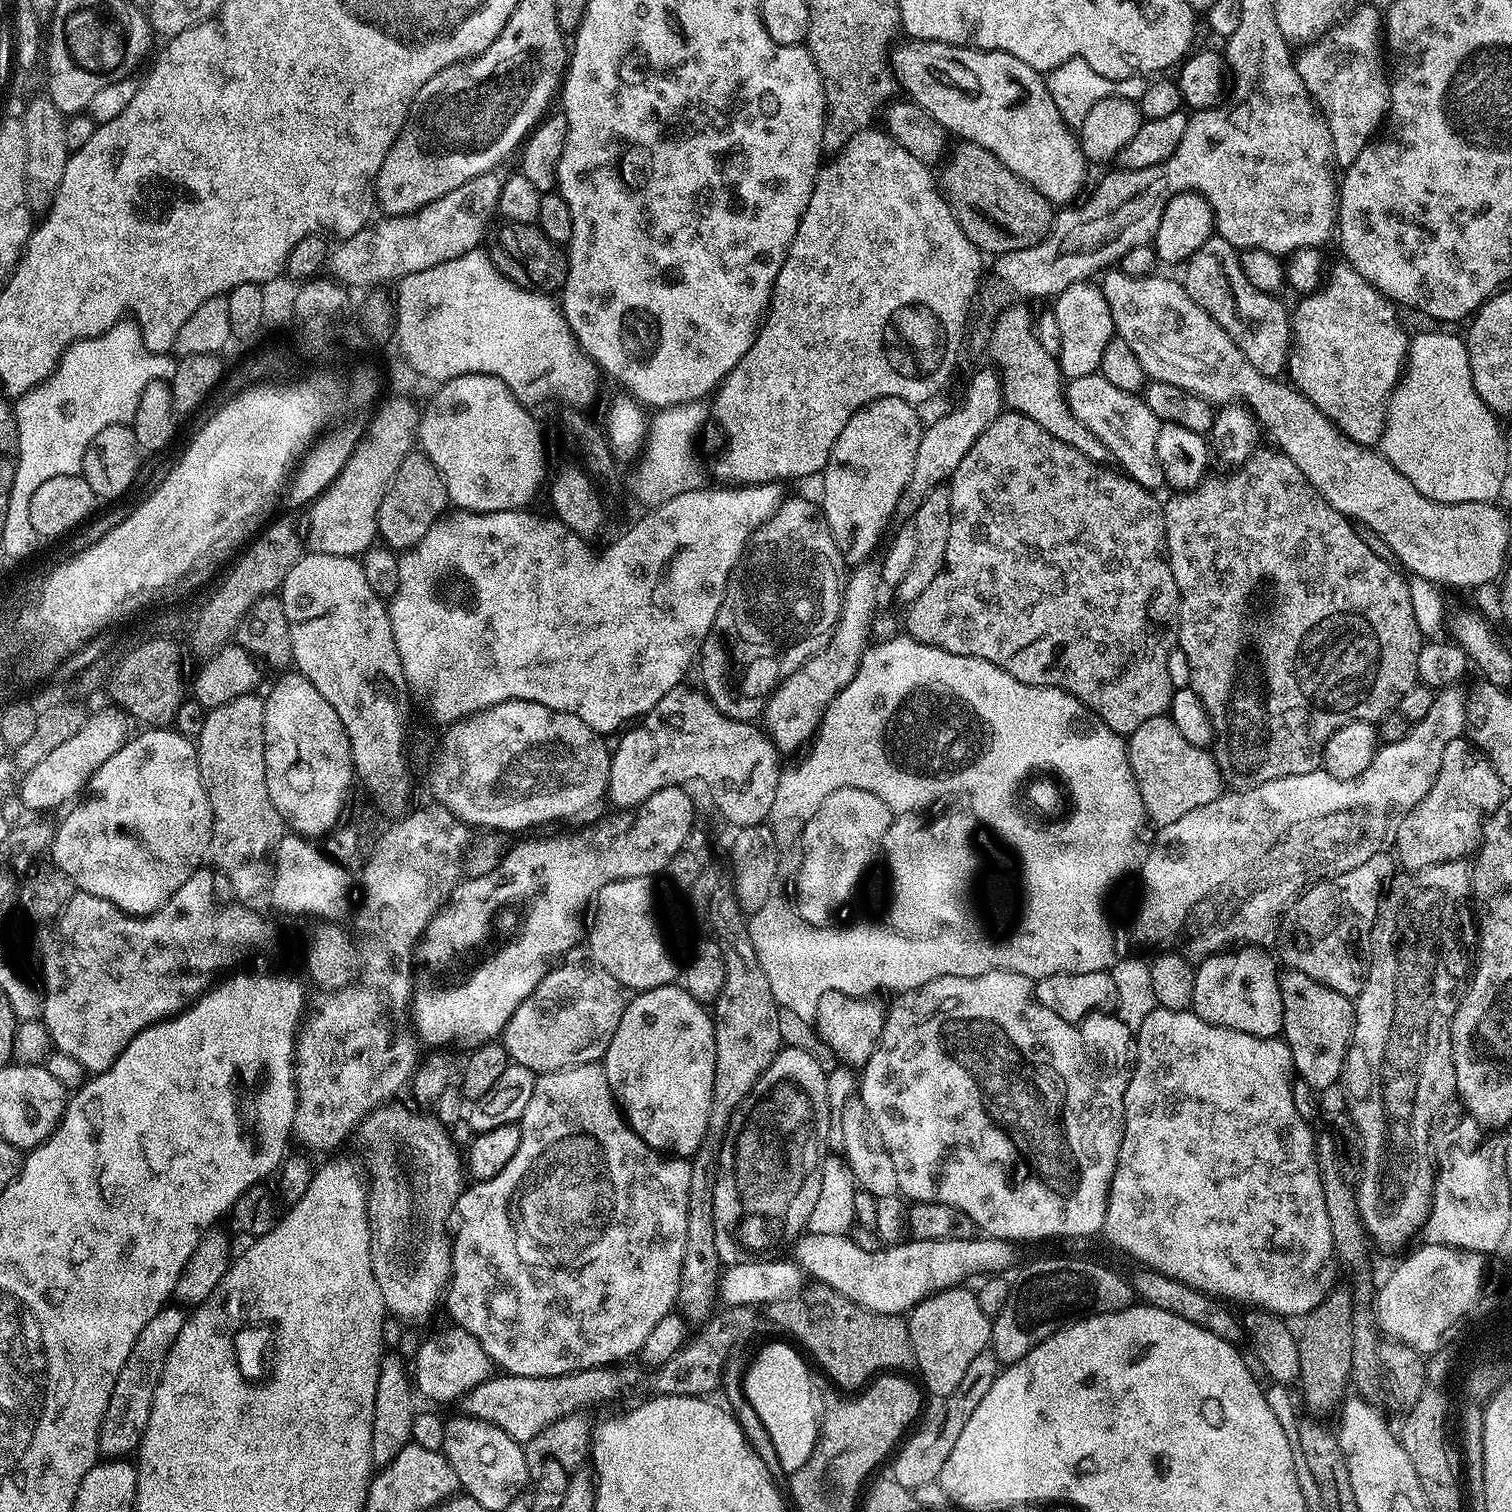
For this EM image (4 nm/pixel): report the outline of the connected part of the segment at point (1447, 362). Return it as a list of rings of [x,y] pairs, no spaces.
[[[1420,332],[1411,337],[1407,350],[1407,361],[1402,369],[1402,375],[1392,390],[1392,395],[1388,397],[1386,409],[1386,419],[1384,421],[1384,434],[1378,441],[1379,451],[1410,482],[1421,492],[1427,500],[1437,500],[1443,504],[1457,504],[1458,502],[1482,502],[1483,500],[1495,501],[1499,494],[1499,483],[1502,482],[1504,466],[1504,432],[1498,425],[1498,417],[1495,412],[1491,412],[1478,398],[1478,390],[1474,390],[1474,378],[1470,374],[1470,358],[1468,357],[1468,346],[1463,339],[1460,340],[1452,332]]]

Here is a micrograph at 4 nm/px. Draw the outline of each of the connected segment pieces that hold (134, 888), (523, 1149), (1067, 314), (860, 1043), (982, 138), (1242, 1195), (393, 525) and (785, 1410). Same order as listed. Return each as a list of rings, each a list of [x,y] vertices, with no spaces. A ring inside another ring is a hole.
[[[171,727],[168,728],[156,728],[153,732],[142,733],[141,736],[133,735],[128,743],[123,744],[110,759],[102,762],[102,766],[88,781],[86,795],[79,803],[72,806],[77,806],[77,808],[69,807],[67,809],[67,811],[69,810],[68,817],[61,822],[60,829],[58,827],[55,829],[50,841],[50,853],[52,852],[53,860],[51,863],[59,871],[66,873],[79,891],[89,892],[98,898],[106,898],[111,904],[121,908],[123,912],[135,917],[149,916],[151,912],[158,911],[194,875],[196,869],[205,863],[206,857],[209,855],[208,843],[212,837],[212,811],[210,810],[210,802],[206,798],[206,790],[202,786],[196,746],[189,737],[183,736],[181,732],[177,732]]]
[[[600,1062],[579,1064],[578,1066],[563,1068],[557,1072],[537,1075],[534,1092],[530,1094],[530,1102],[526,1102],[526,1110],[520,1115],[518,1123],[520,1125],[520,1137],[518,1138],[518,1148],[514,1150],[514,1158],[510,1158],[510,1162],[506,1162],[506,1166],[502,1166],[502,1170],[498,1174],[494,1174],[494,1178],[473,1183],[471,1185],[473,1188],[465,1187],[456,1200],[454,1216],[457,1221],[460,1219],[460,1225],[457,1228],[455,1225],[454,1228],[452,1278],[448,1281],[446,1289],[446,1308],[448,1304],[448,1312],[452,1315],[451,1323],[455,1327],[474,1334],[474,1338],[478,1338],[482,1350],[486,1350],[486,1354],[492,1360],[493,1365],[510,1376],[561,1376],[567,1372],[581,1372],[587,1368],[612,1366],[620,1362],[616,1360],[624,1360],[627,1356],[635,1357],[639,1353],[642,1342],[646,1342],[646,1338],[650,1335],[650,1330],[654,1330],[654,1326],[658,1326],[658,1322],[662,1322],[662,1318],[669,1316],[676,1308],[678,1278],[682,1268],[682,1249],[686,1246],[686,1198],[690,1196],[690,1163],[684,1158],[673,1158],[671,1155],[661,1154],[646,1142],[642,1142],[642,1138],[638,1138],[636,1131],[624,1119],[616,1099],[612,1097],[612,1091],[606,1082],[603,1063]]]
[[[1092,282],[1072,284],[1055,297],[1054,317],[1058,322],[1059,333],[1062,336],[1062,348],[1058,361],[1063,375],[1068,380],[1091,376],[1102,362],[1102,353],[1114,339],[1116,327],[1110,314],[1110,306],[1104,297],[1103,287],[1092,285]]]
[[[827,992],[816,1007],[814,1027],[819,1039],[841,1060],[849,1069],[863,1069],[864,1064],[874,1054],[877,1044],[880,1043],[882,1026],[886,1015],[885,1005],[879,1004],[876,998],[868,996],[851,996],[841,992]]]
[[[933,40],[901,43],[891,53],[893,71],[899,85],[909,92],[911,103],[926,110],[944,127],[945,133],[961,136],[961,141],[984,147],[1024,180],[1053,206],[1068,206],[1084,188],[1090,164],[1085,159],[1077,133],[1058,114],[1054,98],[1050,98],[1047,79],[1035,72],[1022,58],[1005,52],[986,52],[959,44],[939,44]]]
[[[1158,1006],[1153,1012],[1146,1014],[1146,1022],[1142,1022],[1142,1026],[1134,1036],[1134,1067],[1131,1069],[1128,1077],[1128,1085],[1126,1086],[1126,1094],[1124,1095],[1124,1133],[1122,1134],[1122,1142],[1118,1150],[1118,1162],[1112,1175],[1112,1187],[1108,1190],[1108,1205],[1106,1206],[1106,1218],[1104,1219],[1102,1236],[1105,1236],[1118,1251],[1125,1252],[1128,1256],[1133,1256],[1136,1259],[1135,1263],[1137,1265],[1153,1268],[1154,1271],[1166,1274],[1170,1278],[1174,1278],[1194,1290],[1204,1292],[1208,1296],[1219,1298],[1224,1302],[1231,1302],[1233,1305],[1249,1304],[1247,1306],[1249,1309],[1275,1312],[1281,1318],[1289,1318],[1288,1316],[1303,1318],[1308,1313],[1319,1308],[1326,1294],[1322,1291],[1314,1290],[1314,1273],[1318,1270],[1318,1267],[1324,1266],[1324,1260],[1334,1260],[1330,1219],[1329,1215],[1326,1214],[1326,1201],[1323,1198],[1323,1182],[1320,1180],[1320,1164],[1317,1160],[1317,1141],[1314,1137],[1312,1138],[1313,1125],[1309,1121],[1303,1120],[1298,1114],[1298,1110],[1294,1110],[1293,1083],[1294,1069],[1292,1066],[1292,1055],[1283,1039],[1242,1034],[1238,1030],[1214,1026],[1213,1024],[1206,1023],[1202,1018],[1198,1018],[1196,1013],[1191,1010],[1187,1012],[1175,1012],[1174,1010],[1166,1010]]]
[[[413,450],[404,459],[402,466],[398,466],[398,474],[394,474],[382,498],[382,506],[378,506],[376,531],[379,539],[393,550],[412,548],[424,537],[426,530],[430,530],[430,526],[434,526],[445,515],[449,504],[448,491],[440,471],[423,451]]]
[[[791,1343],[788,1344],[766,1345],[753,1358],[752,1365],[744,1376],[744,1396],[748,1399],[753,1414],[760,1419],[784,1474],[797,1470],[818,1443],[816,1404],[812,1401],[812,1376],[804,1365],[805,1357]]]

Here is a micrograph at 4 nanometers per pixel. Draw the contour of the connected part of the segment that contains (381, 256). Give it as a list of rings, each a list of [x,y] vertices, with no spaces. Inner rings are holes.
[[[493,170],[470,178],[458,190],[450,190],[442,198],[430,202],[408,216],[388,216],[358,230],[350,238],[339,241],[329,253],[326,270],[329,277],[349,289],[372,288],[387,280],[399,282],[403,276],[418,274],[442,262],[458,260],[462,254],[477,251],[488,223],[498,212],[504,176]]]

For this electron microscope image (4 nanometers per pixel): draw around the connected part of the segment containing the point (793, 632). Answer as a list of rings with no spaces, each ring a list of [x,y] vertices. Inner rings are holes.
[[[796,496],[793,500],[788,498],[781,499],[776,505],[775,512],[760,525],[752,534],[752,539],[748,541],[743,556],[740,557],[739,565],[732,569],[728,576],[728,589],[724,591],[722,606],[714,618],[712,628],[708,631],[708,636],[700,645],[700,654],[698,657],[698,668],[700,664],[700,676],[704,679],[702,685],[712,705],[722,714],[726,714],[732,720],[755,721],[763,713],[764,705],[772,691],[778,687],[790,674],[794,674],[804,663],[812,657],[821,648],[826,646],[826,642],[832,637],[832,632],[840,621],[840,602],[844,585],[846,583],[846,561],[841,553],[839,546],[836,545],[834,534],[830,526],[824,521],[824,513],[819,507],[816,508],[808,500]]]

